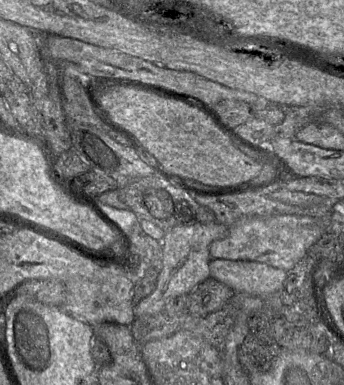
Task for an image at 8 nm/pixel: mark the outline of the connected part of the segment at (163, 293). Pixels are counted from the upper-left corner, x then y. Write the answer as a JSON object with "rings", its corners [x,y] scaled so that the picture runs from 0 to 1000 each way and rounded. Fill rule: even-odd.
{"rings":[[[567,579],[515,584],[485,597],[468,623],[471,652],[451,753],[390,790],[392,826],[471,813],[483,787],[503,771],[547,766],[584,732],[610,719],[610,636],[666,608],[666,590],[634,579]]]}

